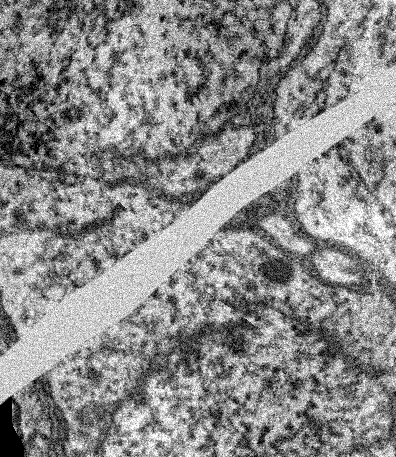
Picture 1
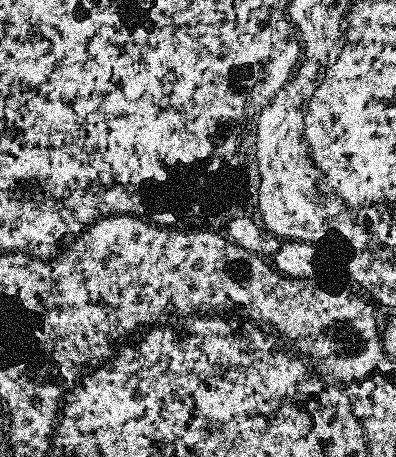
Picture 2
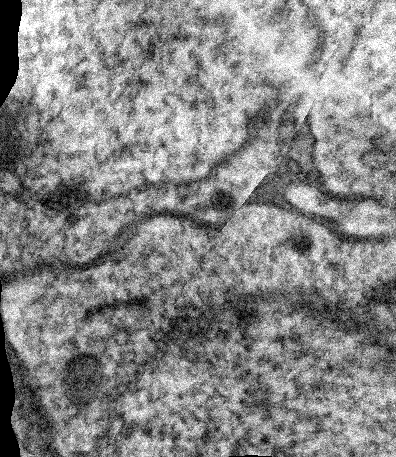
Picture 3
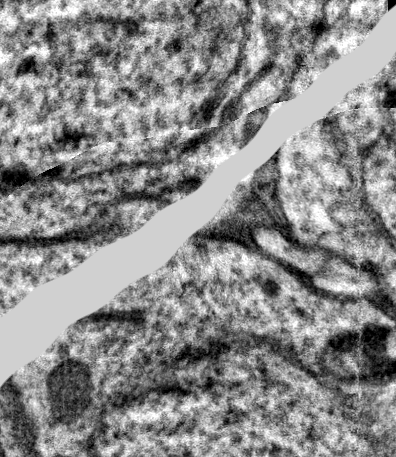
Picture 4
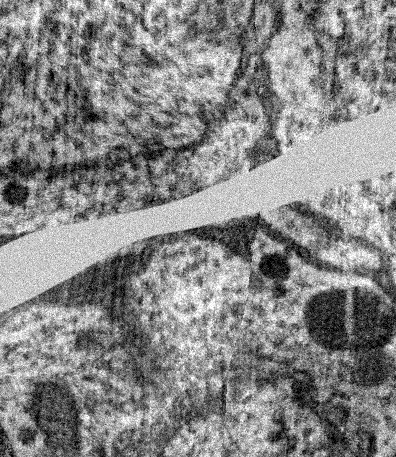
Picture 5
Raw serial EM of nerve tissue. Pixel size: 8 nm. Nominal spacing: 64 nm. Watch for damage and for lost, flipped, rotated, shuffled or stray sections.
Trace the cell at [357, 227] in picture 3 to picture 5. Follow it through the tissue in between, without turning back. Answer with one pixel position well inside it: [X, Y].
[342, 255]

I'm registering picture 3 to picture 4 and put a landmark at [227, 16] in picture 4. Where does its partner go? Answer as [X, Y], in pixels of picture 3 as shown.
[259, 14]

